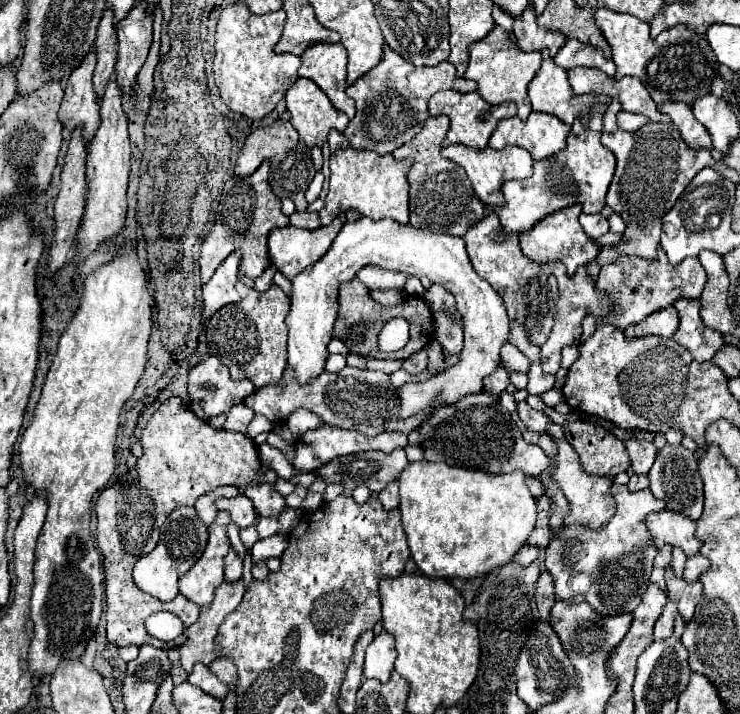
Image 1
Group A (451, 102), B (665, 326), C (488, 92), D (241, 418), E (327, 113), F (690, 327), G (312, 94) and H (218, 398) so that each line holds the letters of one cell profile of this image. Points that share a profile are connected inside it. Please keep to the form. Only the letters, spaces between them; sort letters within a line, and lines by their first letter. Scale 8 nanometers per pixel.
A
B
C
D
E G
F
H

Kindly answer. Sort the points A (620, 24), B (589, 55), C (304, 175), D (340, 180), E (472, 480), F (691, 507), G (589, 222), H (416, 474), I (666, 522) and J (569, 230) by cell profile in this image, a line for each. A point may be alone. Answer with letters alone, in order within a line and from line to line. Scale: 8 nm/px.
A
B
C
D
E H
F
G
I
J

